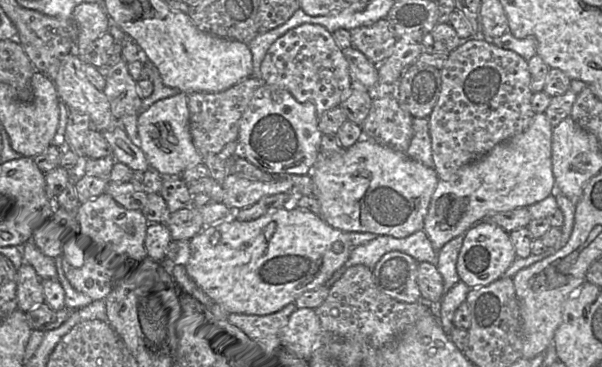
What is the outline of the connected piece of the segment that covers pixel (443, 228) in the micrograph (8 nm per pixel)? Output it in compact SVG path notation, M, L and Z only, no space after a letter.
M545 112L535 114L526 130L497 144L485 156L461 167L450 178L438 181L423 226L437 253L448 241L464 235L469 228L491 214L529 207L554 194L556 183L552 172L552 132L553 127Z

